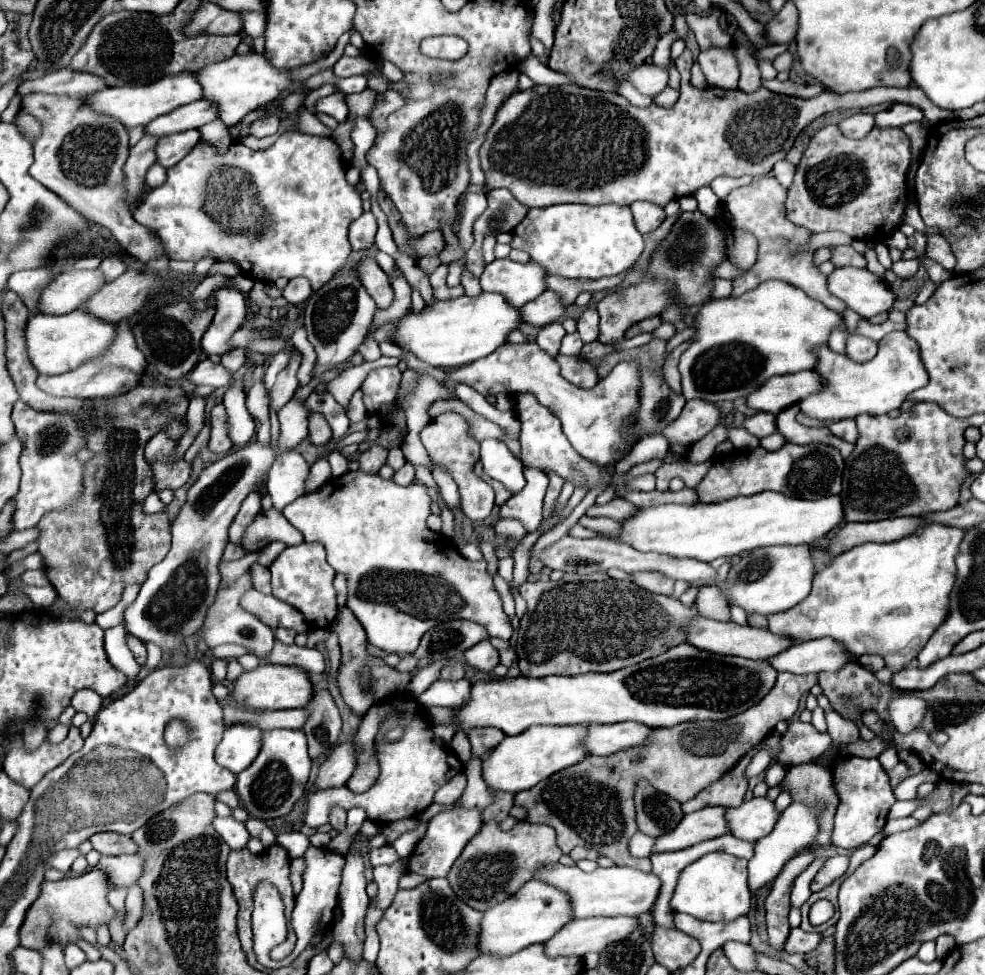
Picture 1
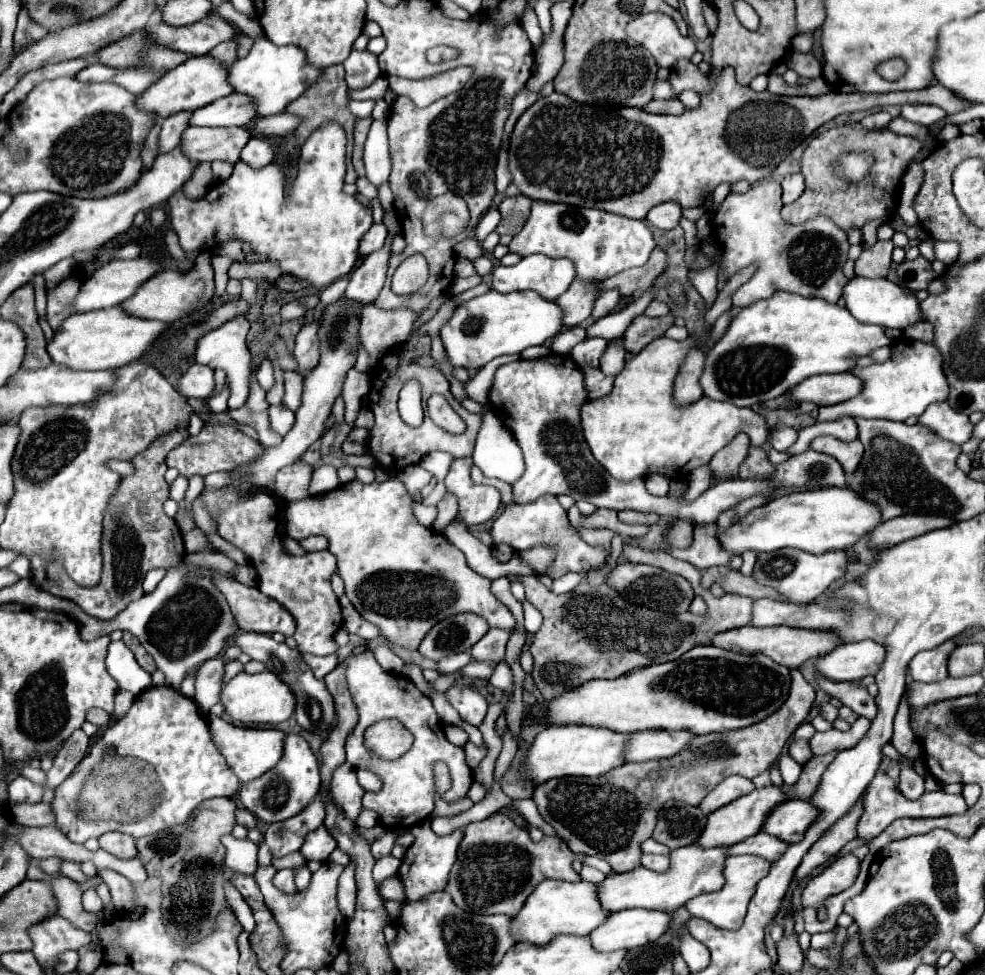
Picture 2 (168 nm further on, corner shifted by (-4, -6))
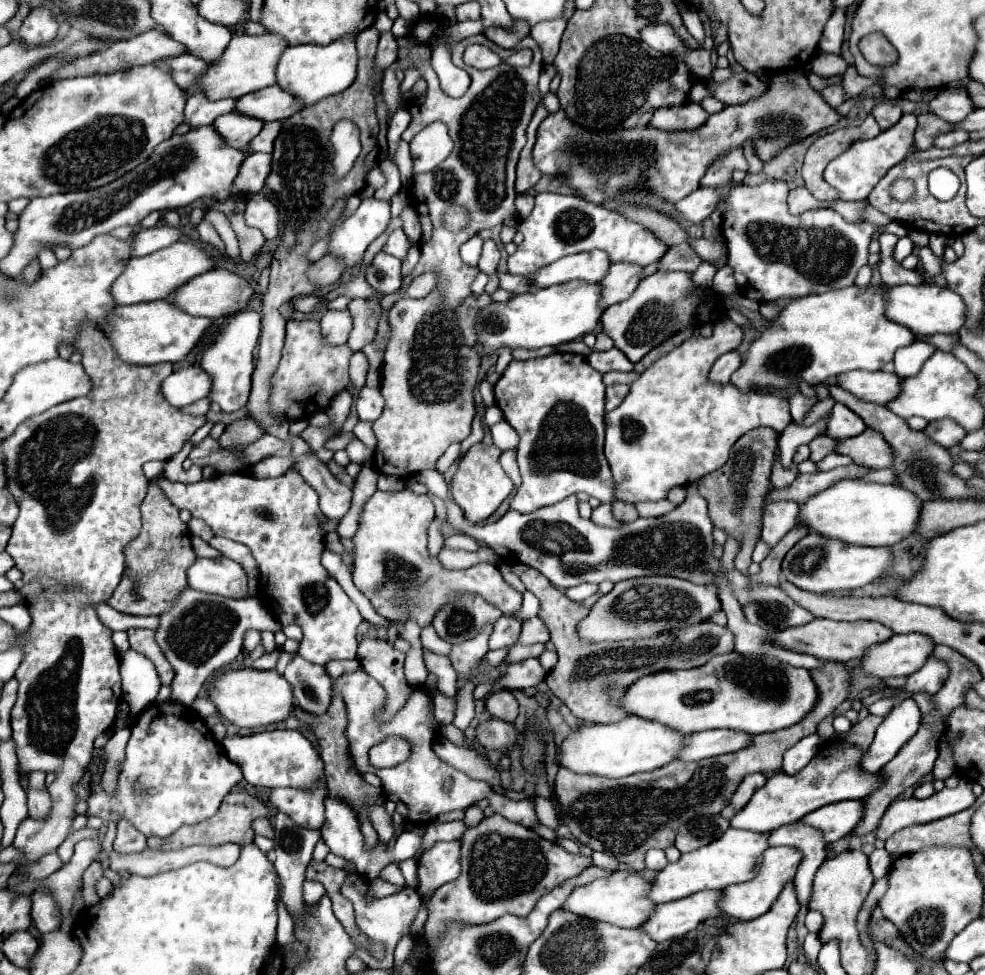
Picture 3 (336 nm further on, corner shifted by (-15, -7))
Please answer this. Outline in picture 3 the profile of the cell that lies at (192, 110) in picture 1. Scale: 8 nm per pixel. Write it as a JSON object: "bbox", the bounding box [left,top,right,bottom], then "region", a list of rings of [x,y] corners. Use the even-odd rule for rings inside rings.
{"bbox":[236,85,304,121],"region":[[[278,85],[248,93],[240,97],[236,105],[236,111],[262,121],[284,121],[300,109],[304,109],[300,99],[296,99],[294,95],[288,95],[288,91],[284,91]]]}

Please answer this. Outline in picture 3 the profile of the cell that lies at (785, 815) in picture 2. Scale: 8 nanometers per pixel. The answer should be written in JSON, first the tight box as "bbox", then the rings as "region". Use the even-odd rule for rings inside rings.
{"bbox":[800,801,862,843],"region":[[[838,801],[808,813],[800,821],[816,829],[822,829],[824,839],[832,843],[850,835],[856,829],[856,823],[860,823],[862,813],[862,801]]]}

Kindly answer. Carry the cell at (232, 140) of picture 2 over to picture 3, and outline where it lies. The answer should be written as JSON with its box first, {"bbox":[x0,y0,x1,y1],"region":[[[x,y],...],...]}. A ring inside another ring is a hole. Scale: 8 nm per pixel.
{"bbox":[214,111,264,149],"region":[[[234,111],[220,115],[214,121],[216,131],[224,135],[224,139],[232,147],[238,147],[238,149],[244,149],[260,133],[262,125],[264,123],[260,123],[258,119],[248,119],[248,115],[236,115]]]}

